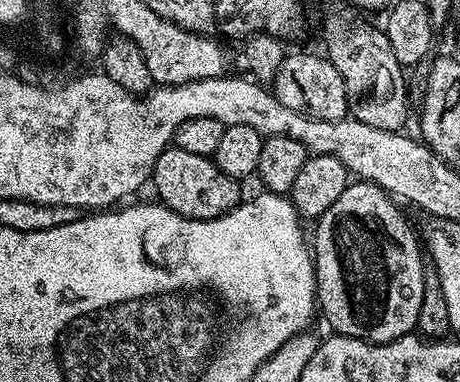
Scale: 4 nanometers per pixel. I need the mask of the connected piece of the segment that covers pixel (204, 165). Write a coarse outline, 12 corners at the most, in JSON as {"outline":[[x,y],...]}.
{"outline":[[171,145],[152,175],[157,201],[205,220],[239,201],[213,157]]}

